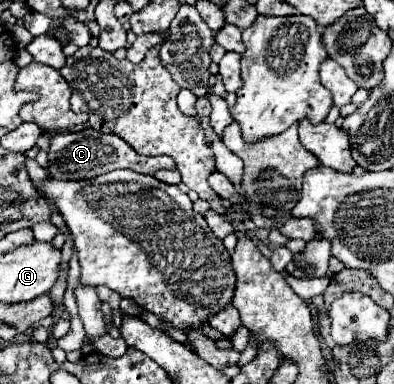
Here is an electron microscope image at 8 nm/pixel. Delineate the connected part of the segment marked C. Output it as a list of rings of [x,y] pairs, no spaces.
[[[91,127],[79,133],[55,133],[51,137],[51,147],[47,157],[49,157],[49,167],[47,167],[49,177],[63,179],[63,181],[93,179],[115,169],[131,169],[141,175],[155,175],[159,169],[175,169],[175,163],[171,161],[171,157],[165,157],[165,155],[143,157],[135,153],[121,137],[113,133],[97,133]]]

